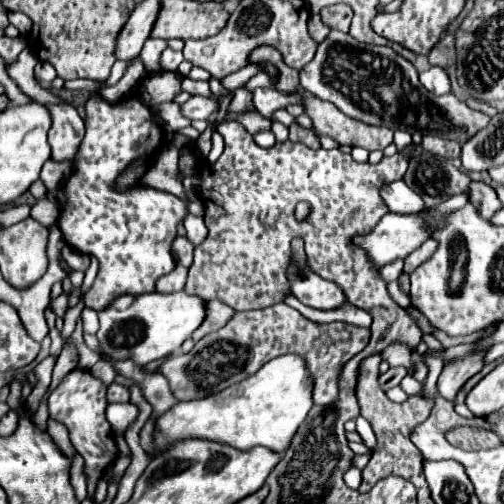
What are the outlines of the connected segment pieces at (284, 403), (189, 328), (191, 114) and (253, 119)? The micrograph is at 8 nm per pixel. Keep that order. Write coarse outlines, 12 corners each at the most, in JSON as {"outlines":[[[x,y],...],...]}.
{"outlines":[[[300,356],[178,402],[156,448],[196,436],[284,452],[312,408]],[[184,290],[120,296],[102,354],[138,366],[174,354],[206,318]],[[192,96],[180,106],[188,120],[208,120],[218,100]],[[246,112],[236,118],[250,134],[270,130],[270,120],[258,112]]]}

